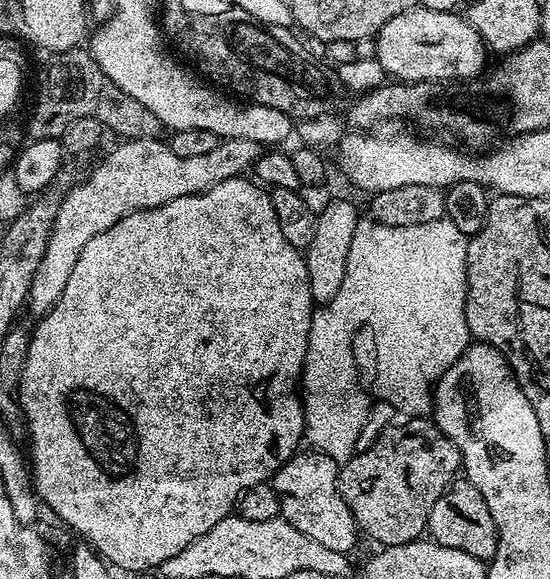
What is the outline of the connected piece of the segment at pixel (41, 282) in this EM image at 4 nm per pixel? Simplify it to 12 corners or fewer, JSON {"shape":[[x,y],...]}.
{"shape":[[124,139],[59,198],[26,309],[62,299],[82,247],[139,209],[207,193],[262,152]]}

